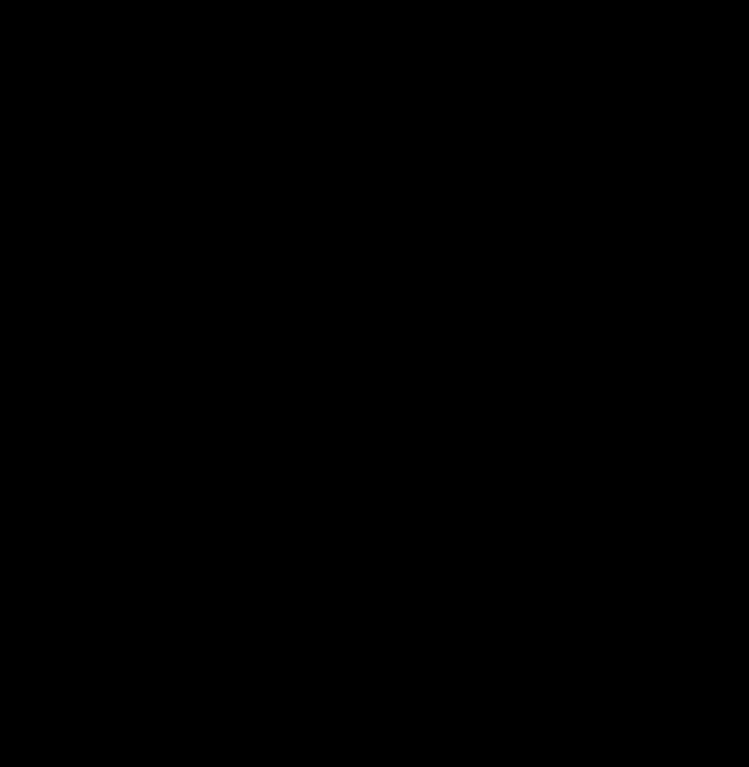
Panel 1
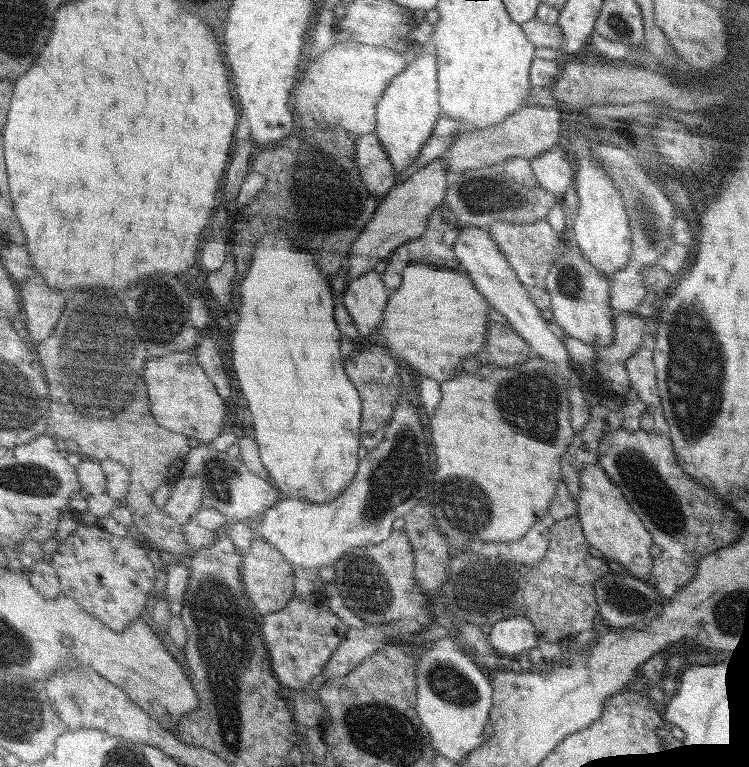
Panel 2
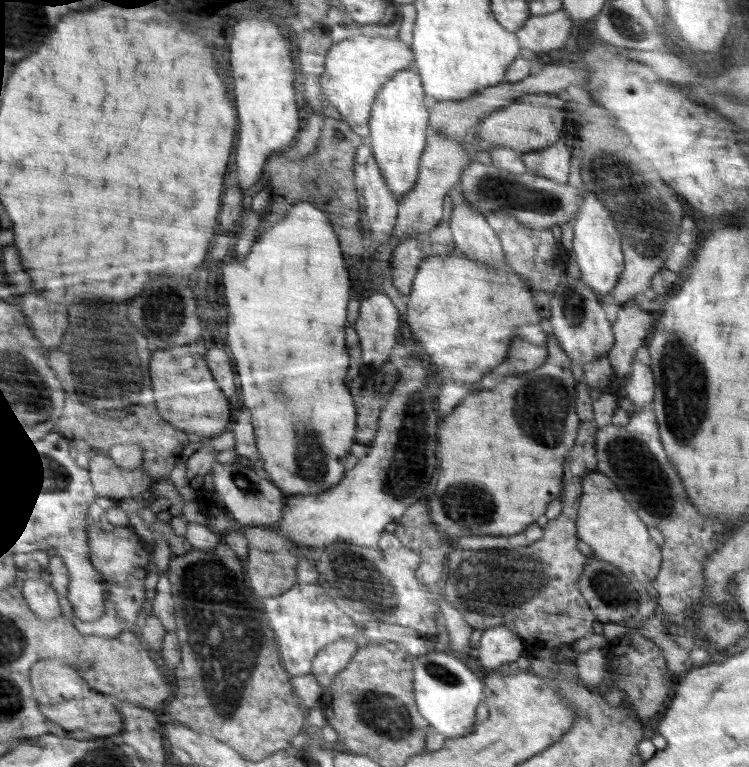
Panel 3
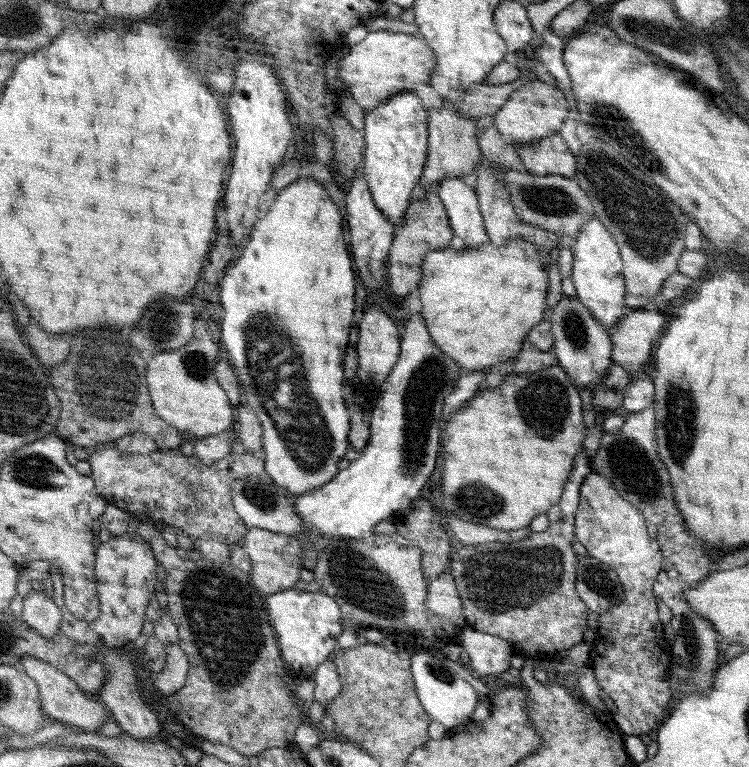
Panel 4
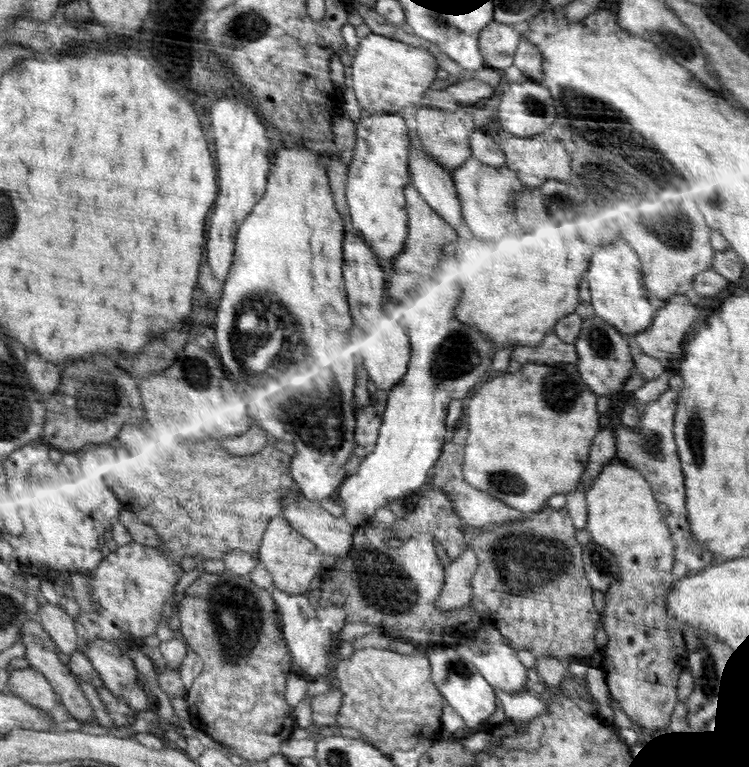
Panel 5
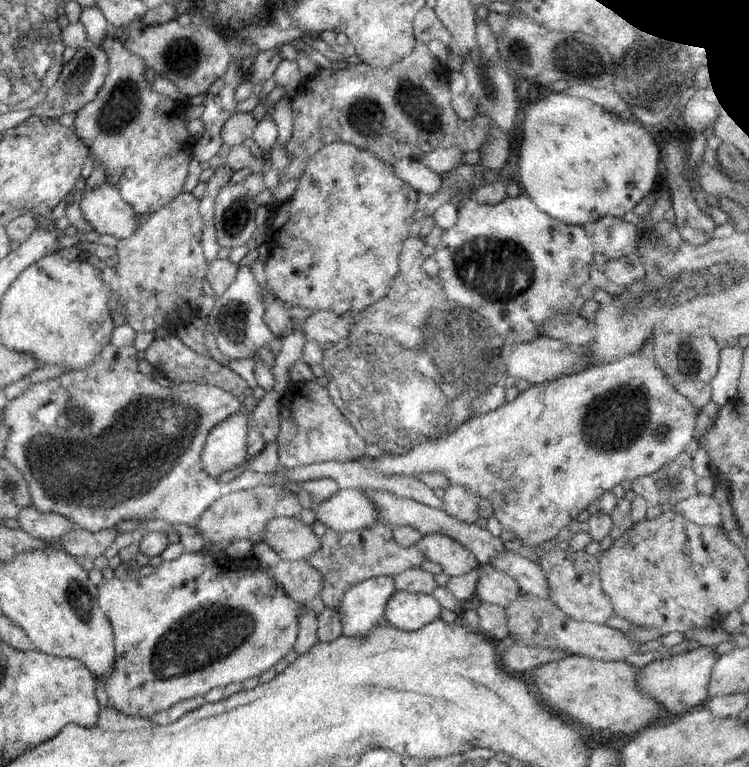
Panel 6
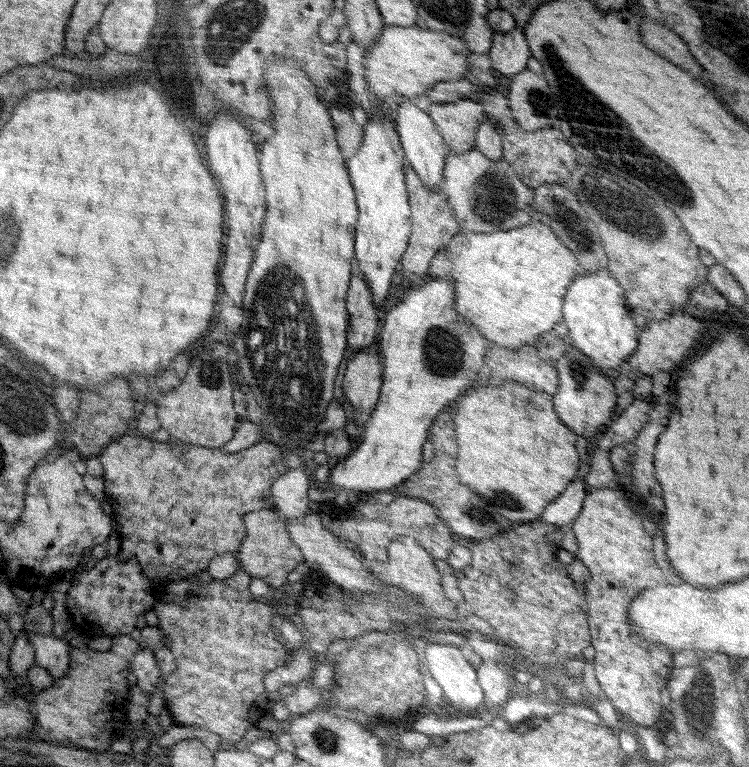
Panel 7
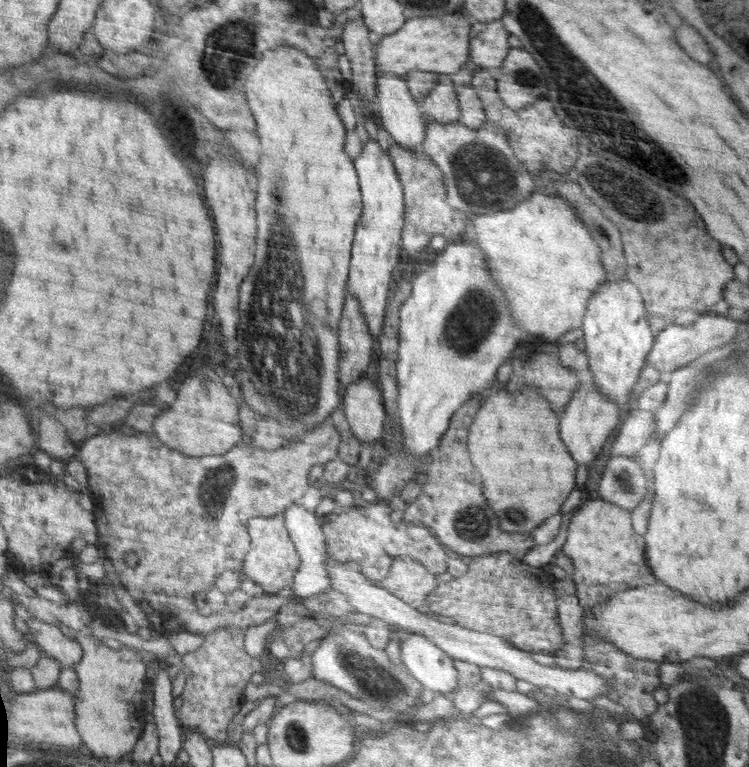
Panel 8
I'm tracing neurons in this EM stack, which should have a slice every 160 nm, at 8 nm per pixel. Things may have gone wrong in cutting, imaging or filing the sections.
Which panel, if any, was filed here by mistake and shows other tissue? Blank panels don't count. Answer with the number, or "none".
6

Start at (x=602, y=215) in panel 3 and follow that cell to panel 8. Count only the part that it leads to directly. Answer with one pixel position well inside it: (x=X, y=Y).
(x=618, y=341)

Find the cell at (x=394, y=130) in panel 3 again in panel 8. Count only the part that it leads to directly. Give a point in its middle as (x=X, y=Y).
(x=378, y=244)

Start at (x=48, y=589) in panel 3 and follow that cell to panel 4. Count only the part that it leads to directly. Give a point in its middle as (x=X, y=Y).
(x=42, y=614)

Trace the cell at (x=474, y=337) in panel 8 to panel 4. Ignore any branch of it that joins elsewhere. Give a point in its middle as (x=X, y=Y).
(x=405, y=443)

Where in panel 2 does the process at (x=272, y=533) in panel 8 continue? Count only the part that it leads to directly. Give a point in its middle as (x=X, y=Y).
(x=270, y=581)

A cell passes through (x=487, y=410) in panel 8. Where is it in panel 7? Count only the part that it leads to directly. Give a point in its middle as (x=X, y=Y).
(x=519, y=454)

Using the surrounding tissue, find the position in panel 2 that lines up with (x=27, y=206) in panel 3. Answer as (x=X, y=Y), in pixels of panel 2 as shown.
(x=26, y=218)

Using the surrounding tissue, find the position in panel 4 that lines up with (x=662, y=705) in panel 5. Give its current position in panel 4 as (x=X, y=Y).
(x=649, y=697)

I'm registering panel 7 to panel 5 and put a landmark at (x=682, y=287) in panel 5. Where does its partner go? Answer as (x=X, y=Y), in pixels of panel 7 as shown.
(x=665, y=295)

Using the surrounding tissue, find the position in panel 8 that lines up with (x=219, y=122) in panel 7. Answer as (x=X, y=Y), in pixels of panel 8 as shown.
(x=221, y=131)

